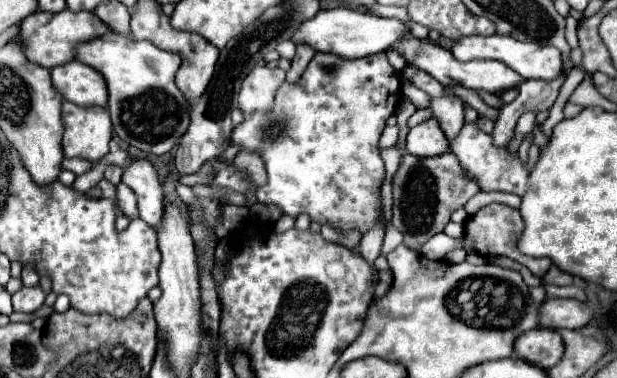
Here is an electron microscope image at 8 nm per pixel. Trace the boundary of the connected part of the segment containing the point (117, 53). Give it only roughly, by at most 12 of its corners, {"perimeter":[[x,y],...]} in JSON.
{"perimeter":[[108,32],[76,48],[114,132],[166,154],[190,126],[182,58]]}

